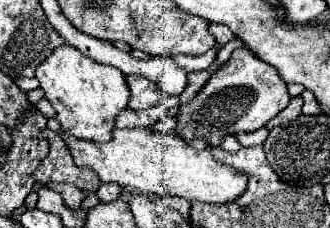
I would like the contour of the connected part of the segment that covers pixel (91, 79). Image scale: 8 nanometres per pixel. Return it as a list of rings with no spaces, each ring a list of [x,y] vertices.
[[[67,44],[55,48],[53,54],[37,66],[37,80],[41,82],[45,98],[55,108],[57,120],[67,134],[79,140],[109,142],[113,136],[115,118],[127,108],[129,102],[129,88],[121,70],[89,60],[89,56]]]

